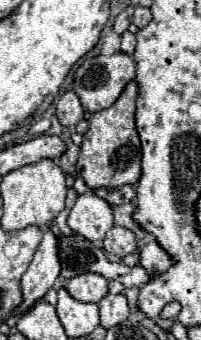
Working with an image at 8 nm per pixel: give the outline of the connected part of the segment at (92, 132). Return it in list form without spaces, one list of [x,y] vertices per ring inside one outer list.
[[[130,81],[118,101],[106,111],[92,115],[90,129],[84,135],[80,157],[76,163],[76,175],[84,179],[90,189],[118,189],[122,185],[134,185],[140,179],[140,139],[134,125],[136,109],[136,81]]]

